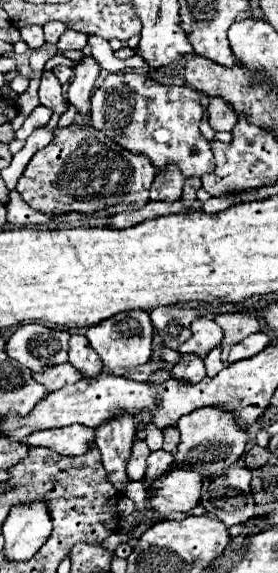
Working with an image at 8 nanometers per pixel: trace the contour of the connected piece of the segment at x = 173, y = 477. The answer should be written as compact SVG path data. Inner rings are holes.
M175 468L157 480L159 488L149 488L149 502L163 516L169 512L189 512L201 500L201 476L193 470Z

